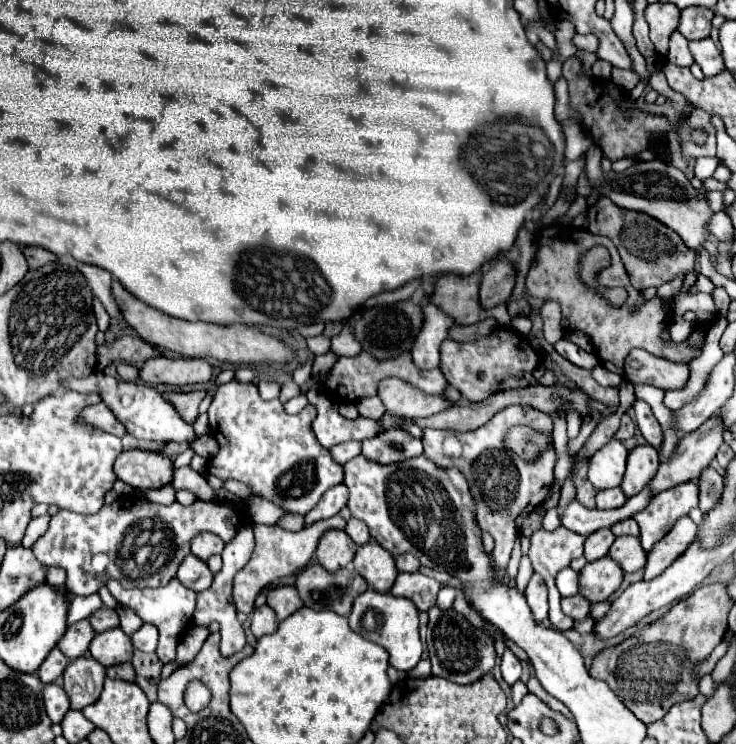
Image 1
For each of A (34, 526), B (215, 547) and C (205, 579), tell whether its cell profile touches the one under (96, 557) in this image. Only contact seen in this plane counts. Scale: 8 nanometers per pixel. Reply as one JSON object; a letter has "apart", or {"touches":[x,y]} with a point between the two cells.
{"A":{"touches":[43,533]},"B":{"touches":[202,532]},"C":{"touches":[181,562]}}

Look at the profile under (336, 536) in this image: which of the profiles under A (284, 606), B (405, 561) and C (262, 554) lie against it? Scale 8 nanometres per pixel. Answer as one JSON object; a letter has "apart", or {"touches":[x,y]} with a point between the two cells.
{"A":"apart","B":"apart","C":{"touches":[321,535]}}

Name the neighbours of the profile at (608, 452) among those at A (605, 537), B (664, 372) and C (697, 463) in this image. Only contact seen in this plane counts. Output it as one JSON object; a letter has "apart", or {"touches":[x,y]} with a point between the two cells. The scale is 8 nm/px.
{"A":"apart","B":"apart","C":"apart"}

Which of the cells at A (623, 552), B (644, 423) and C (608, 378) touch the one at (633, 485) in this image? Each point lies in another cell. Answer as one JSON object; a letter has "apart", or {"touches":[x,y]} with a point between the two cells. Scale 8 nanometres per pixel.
{"A":"apart","B":{"touches":[652,445]},"C":"apart"}

